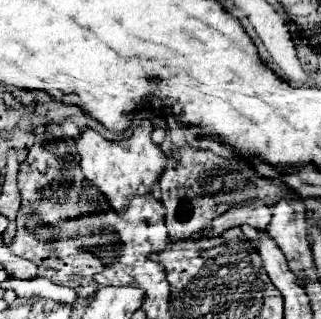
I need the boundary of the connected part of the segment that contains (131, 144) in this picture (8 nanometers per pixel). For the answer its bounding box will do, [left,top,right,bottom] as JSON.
[77,121,167,211]

